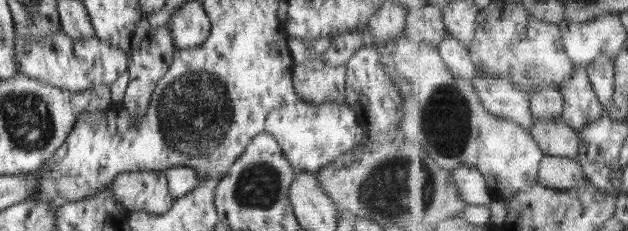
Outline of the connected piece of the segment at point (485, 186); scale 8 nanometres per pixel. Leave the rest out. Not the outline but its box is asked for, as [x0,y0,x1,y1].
[453,164,498,206]

